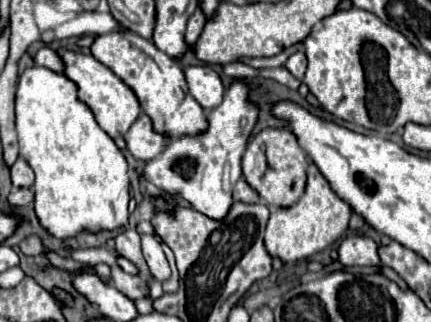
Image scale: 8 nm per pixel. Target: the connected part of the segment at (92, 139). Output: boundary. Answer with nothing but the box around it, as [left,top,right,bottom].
[16,66,130,238]

